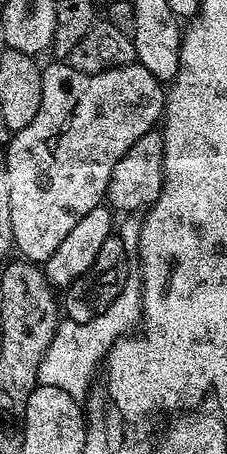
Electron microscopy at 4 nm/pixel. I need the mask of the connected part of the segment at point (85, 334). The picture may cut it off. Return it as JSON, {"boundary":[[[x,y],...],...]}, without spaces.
{"boundary":[[[128,280],[119,298],[115,298],[115,302],[111,302],[111,306],[107,306],[107,310],[99,314],[99,318],[91,318],[91,322],[86,324],[76,324],[68,318],[62,319],[51,338],[51,346],[47,346],[39,362],[38,381],[47,386],[57,386],[65,390],[71,398],[84,401],[94,387],[94,382],[91,380],[93,364],[96,364],[97,357],[105,351],[105,345],[113,340],[113,336],[117,336],[117,332],[121,332],[122,328],[128,327],[128,324],[136,319],[137,307],[138,284]]]}

